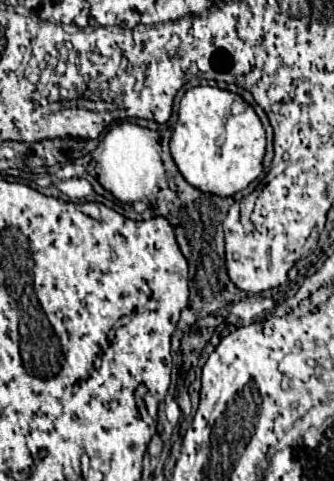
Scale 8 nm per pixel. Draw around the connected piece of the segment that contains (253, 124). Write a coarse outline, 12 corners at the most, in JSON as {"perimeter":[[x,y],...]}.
{"perimeter":[[190,88],[170,154],[188,184],[234,196],[266,132],[238,94]]}

